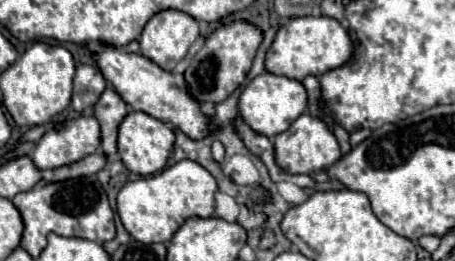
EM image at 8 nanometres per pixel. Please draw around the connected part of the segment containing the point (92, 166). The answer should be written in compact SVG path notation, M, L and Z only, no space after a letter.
M91 154L75 164L69 166L61 166L57 170L53 170L53 182L63 182L67 178L83 178L83 176L93 176L97 174L109 160L103 154Z

